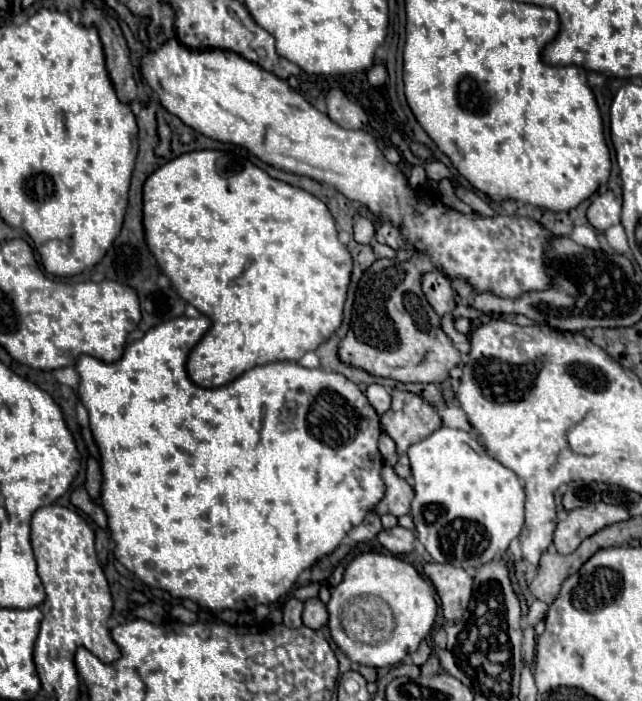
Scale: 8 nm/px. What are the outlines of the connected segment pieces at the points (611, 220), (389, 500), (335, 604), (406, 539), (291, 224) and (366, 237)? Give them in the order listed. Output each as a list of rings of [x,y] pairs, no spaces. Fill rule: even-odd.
[[[608,190],[604,194],[596,194],[588,208],[588,222],[596,230],[604,232],[610,226],[620,224],[620,206],[622,206],[622,202],[612,190]]]
[[[390,466],[382,468],[382,480],[386,484],[386,498],[376,506],[376,514],[404,516],[410,512],[410,502],[414,498],[414,488],[402,480]]]
[[[362,554],[352,560],[352,564],[344,572],[344,580],[340,586],[332,588],[332,598],[327,603],[327,611],[330,614],[327,627],[332,634],[332,640],[336,646],[342,650],[344,656],[348,656],[352,662],[358,662],[362,666],[370,668],[386,668],[404,662],[404,658],[412,652],[418,650],[420,642],[430,634],[434,620],[436,620],[436,600],[434,600],[431,584],[416,572],[414,566],[408,562],[396,558],[396,556],[386,556],[386,554]],[[358,594],[374,594],[382,598],[390,610],[394,610],[394,634],[388,638],[374,642],[374,644],[364,644],[364,642],[354,642],[340,624],[340,608],[346,598],[356,598]]]
[[[396,526],[396,528],[390,528],[390,530],[382,530],[378,534],[378,542],[384,548],[388,548],[392,554],[408,554],[408,552],[414,550],[416,534],[412,530]]]
[[[198,150],[198,152],[188,152],[188,154],[182,154],[170,162],[166,162],[166,166],[158,168],[144,184],[144,230],[146,230],[146,242],[150,246],[150,252],[158,260],[164,274],[170,278],[176,292],[188,304],[192,304],[196,310],[200,310],[202,314],[206,314],[212,320],[210,332],[198,342],[198,346],[192,350],[188,364],[186,364],[190,378],[202,388],[224,386],[224,384],[232,382],[234,378],[238,378],[242,372],[246,372],[254,366],[260,366],[260,364],[278,362],[278,360],[294,360],[296,362],[306,352],[316,350],[342,324],[344,300],[346,300],[346,292],[348,292],[348,284],[350,284],[350,276],[352,276],[352,256],[350,256],[348,248],[338,240],[336,222],[334,222],[330,210],[326,208],[326,204],[322,200],[318,200],[310,192],[306,192],[302,188],[294,188],[294,186],[280,182],[276,178],[270,178],[262,168],[254,166],[248,160],[236,162],[234,158],[222,154],[220,150]]]
[[[356,218],[354,222],[354,238],[358,244],[370,244],[374,238],[374,226],[368,218]]]

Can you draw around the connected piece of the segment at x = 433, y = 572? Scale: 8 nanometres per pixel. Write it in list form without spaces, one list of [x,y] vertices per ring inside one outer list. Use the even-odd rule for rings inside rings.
[[[438,562],[426,564],[424,574],[430,578],[440,596],[444,616],[448,620],[462,618],[472,596],[472,576],[462,568]]]

